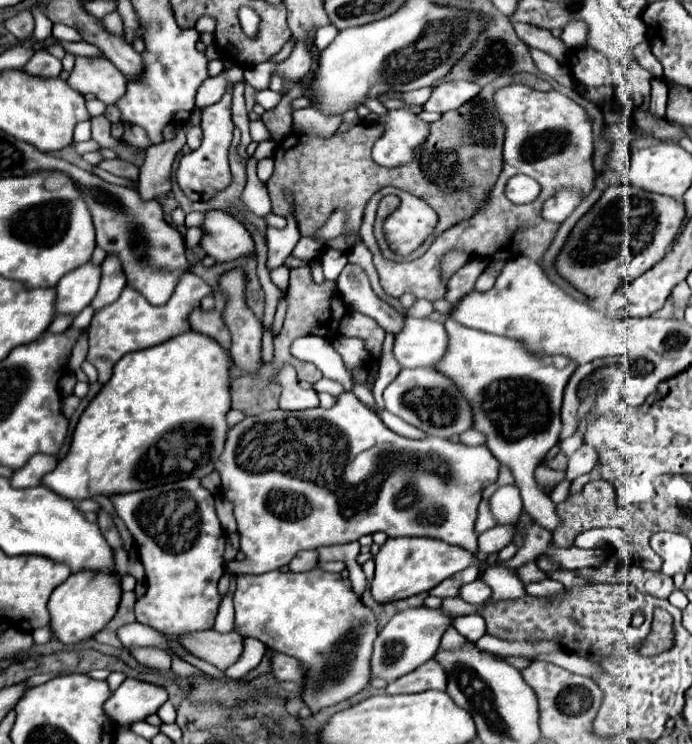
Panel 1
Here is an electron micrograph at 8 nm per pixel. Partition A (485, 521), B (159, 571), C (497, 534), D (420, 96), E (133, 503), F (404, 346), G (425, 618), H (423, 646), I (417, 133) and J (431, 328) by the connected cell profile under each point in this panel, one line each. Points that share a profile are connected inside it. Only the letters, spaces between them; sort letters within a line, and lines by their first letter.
A
B E
C
D
F J
G H
I

